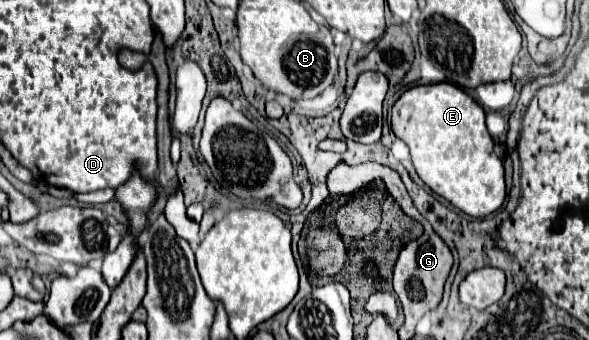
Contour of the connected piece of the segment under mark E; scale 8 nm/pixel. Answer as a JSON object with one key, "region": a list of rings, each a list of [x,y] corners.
{"region":[[[449,82],[413,86],[401,94],[391,110],[391,128],[409,150],[419,178],[457,210],[483,218],[505,202],[503,162],[493,152],[483,108]]]}

